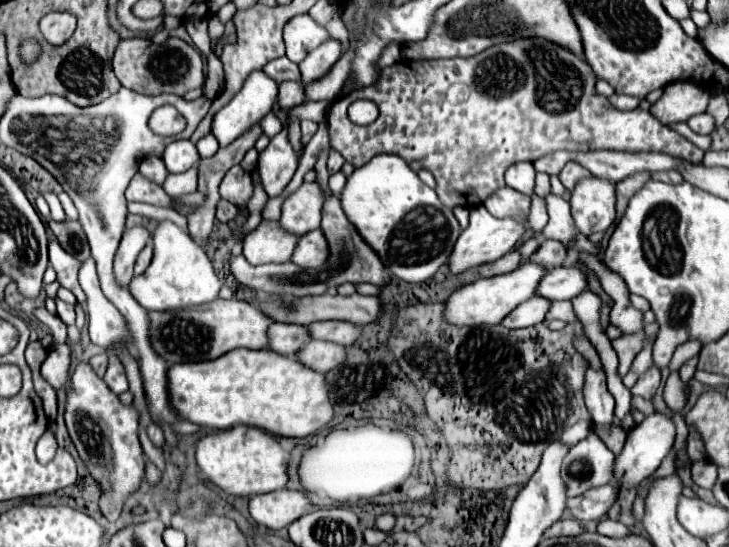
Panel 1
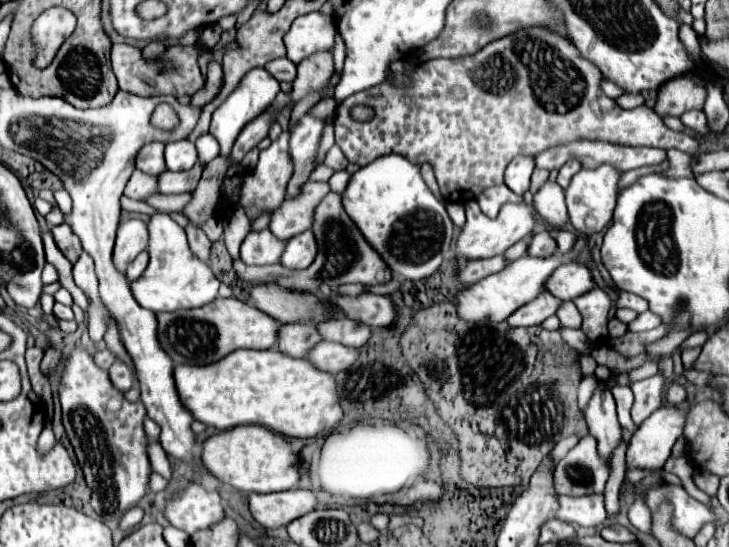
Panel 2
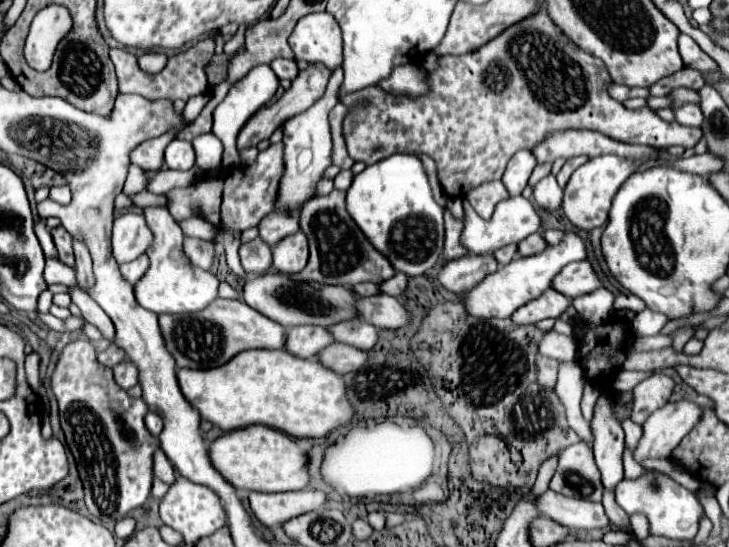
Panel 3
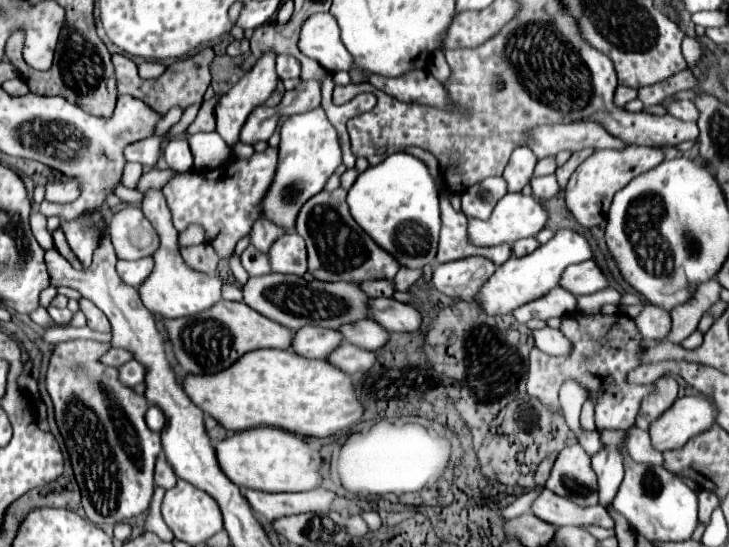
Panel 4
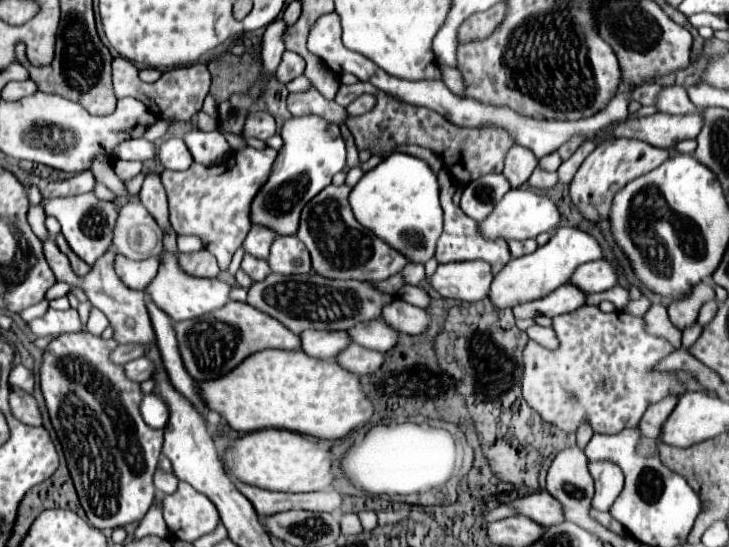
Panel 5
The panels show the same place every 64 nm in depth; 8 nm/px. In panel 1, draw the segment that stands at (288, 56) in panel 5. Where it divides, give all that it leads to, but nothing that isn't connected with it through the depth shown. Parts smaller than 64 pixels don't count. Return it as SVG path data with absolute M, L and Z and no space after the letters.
M286 56L268 62L262 70L264 70L276 84L280 84L280 82L284 82L284 80L300 80L298 64L290 62Z

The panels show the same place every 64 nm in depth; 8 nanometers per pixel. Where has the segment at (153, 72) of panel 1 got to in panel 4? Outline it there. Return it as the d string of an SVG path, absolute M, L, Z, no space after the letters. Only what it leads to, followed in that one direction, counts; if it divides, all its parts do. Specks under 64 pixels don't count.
M206 46L190 58L182 58L182 60L176 60L174 64L170 64L162 76L144 80L144 78L140 78L138 68L132 58L128 58L124 54L112 54L112 64L116 68L116 80L118 80L118 94L128 94L128 96L140 98L150 108L154 108L156 112L162 112L162 114L166 114L176 104L180 108L188 108L190 104L200 104L204 100L206 88L210 86L208 66L210 66L212 58L214 58L214 50Z

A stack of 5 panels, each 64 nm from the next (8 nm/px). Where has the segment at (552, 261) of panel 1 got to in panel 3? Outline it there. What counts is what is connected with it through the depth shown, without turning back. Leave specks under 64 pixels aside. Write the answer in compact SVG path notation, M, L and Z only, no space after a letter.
M532 234L532 236L528 236L528 238L524 238L520 244L518 244L518 250L520 250L520 254L522 256L534 256L534 254L538 254L538 252L542 252L542 250L546 250L546 240L542 238L542 234Z

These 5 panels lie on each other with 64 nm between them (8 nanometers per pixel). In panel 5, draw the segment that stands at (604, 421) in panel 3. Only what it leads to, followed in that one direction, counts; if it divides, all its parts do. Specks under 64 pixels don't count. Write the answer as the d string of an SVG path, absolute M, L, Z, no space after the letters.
M590 462L588 468L596 482L596 496L592 500L592 508L610 510L624 486L622 470L618 470L614 462Z

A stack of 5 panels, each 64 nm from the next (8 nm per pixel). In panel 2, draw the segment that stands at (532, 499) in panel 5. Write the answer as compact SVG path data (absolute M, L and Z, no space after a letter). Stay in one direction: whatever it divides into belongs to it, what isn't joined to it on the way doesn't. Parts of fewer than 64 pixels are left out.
M590 494L582 498L560 496L560 510L556 518L574 526L598 528L606 522L604 494Z

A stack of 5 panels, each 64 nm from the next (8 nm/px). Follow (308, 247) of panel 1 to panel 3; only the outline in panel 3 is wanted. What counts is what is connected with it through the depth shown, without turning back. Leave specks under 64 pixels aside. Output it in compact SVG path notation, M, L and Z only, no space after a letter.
M302 232L286 236L274 246L274 268L280 272L302 272L308 262L308 238Z

